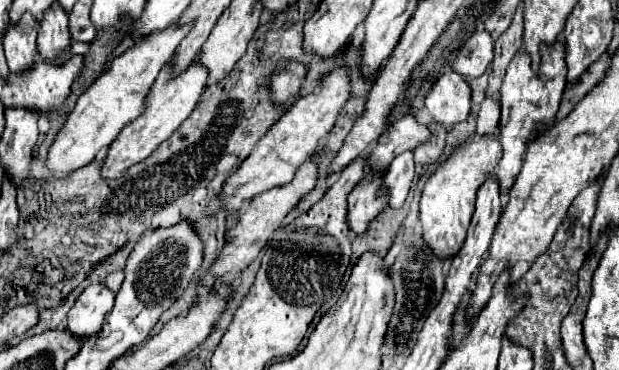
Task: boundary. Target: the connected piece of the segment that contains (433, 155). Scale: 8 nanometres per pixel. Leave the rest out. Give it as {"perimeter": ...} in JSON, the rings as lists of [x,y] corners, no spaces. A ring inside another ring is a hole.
{"perimeter":[[[429,123],[429,127],[433,127],[433,135],[429,137],[429,143],[421,143],[421,147],[413,149],[415,155],[415,163],[417,165],[431,165],[439,159],[439,155],[443,153],[443,145],[445,145],[445,135],[447,135],[447,127],[443,123]]]}

